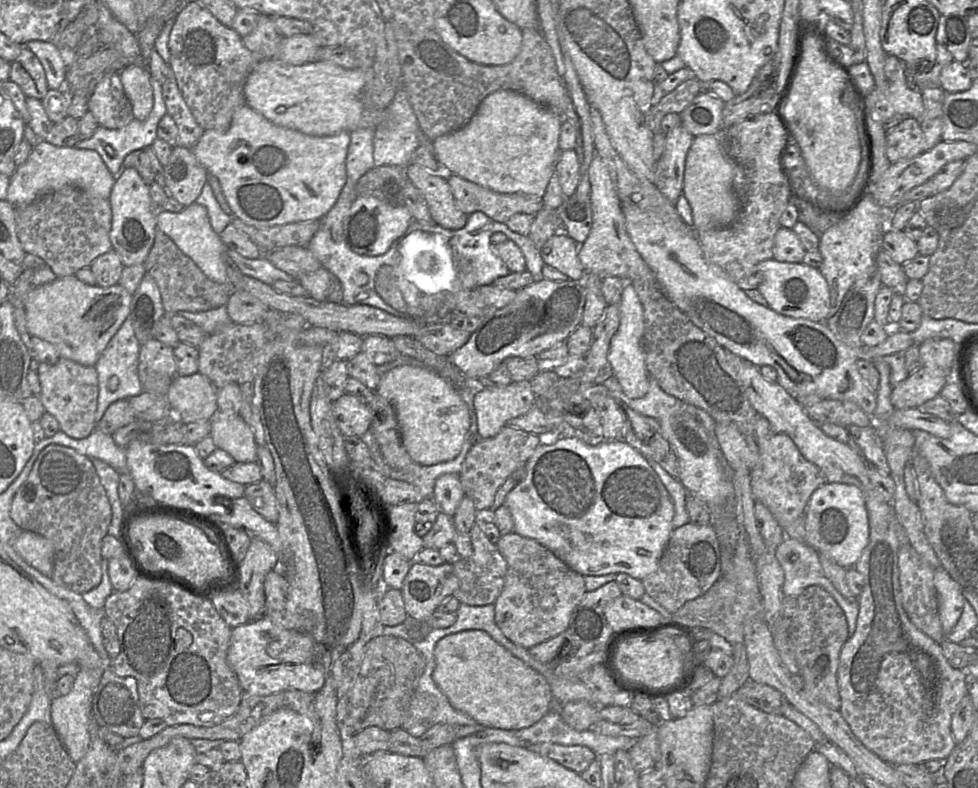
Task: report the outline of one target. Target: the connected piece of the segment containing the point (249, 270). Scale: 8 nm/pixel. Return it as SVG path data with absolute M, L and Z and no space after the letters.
M229 250L227 252L229 257L238 266L241 273L260 280L268 285L273 285L276 281L290 281L293 277L277 268L275 268L264 257L257 259L248 259L241 256L236 251Z

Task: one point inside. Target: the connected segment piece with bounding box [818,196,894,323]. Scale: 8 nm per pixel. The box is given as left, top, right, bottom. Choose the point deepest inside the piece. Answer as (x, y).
(850, 247)

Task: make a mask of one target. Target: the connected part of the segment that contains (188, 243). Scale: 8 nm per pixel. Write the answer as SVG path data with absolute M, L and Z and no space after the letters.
M194 203L177 213L159 210L156 214L156 225L157 229L166 234L185 255L190 257L210 280L219 284L228 282L224 264L227 247L213 231L205 206Z

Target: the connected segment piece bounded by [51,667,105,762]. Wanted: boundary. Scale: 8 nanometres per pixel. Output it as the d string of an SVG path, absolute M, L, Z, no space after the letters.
M94 667L81 669L76 675L71 691L66 695L55 695L51 703L51 723L56 731L68 756L74 762L78 762L88 751L91 737L89 725L93 719L92 698L98 687L105 668Z

